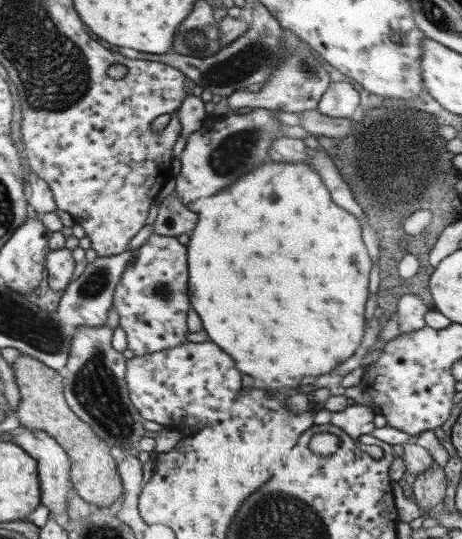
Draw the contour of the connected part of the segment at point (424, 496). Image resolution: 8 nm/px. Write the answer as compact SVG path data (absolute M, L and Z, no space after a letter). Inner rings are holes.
M433 463L423 475L416 476L412 485L413 496L422 509L436 509L446 493L446 477L442 467Z

